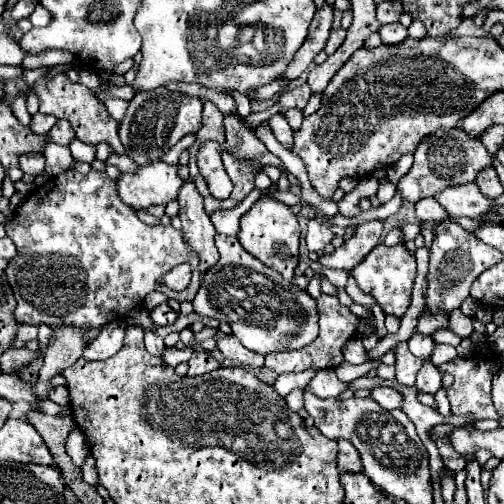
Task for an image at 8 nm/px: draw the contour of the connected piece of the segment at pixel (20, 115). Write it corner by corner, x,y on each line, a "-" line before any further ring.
16,96
16,100
12,102
12,112
14,112
14,116
24,124
24,126
28,126
28,120
30,120
30,114
28,114
28,110
26,110
26,96

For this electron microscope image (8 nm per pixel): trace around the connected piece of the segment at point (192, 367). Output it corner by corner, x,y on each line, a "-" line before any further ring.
196,352
190,360
188,360
188,376
198,376
198,374
206,374
220,368
220,364
208,354
208,352

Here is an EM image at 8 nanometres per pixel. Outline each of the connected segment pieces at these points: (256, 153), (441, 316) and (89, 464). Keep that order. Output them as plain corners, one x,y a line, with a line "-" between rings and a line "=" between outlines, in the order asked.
238,112
224,114
224,128
226,128
226,148
228,148
238,160
254,158
254,160
260,162
260,166
272,164
272,166
279,168
285,175
289,174
282,160
276,158
274,154
270,154
270,152
266,150
266,146
254,136
252,128
244,126
242,118
238,116
=
426,308
420,316
418,316
418,326
416,326
416,330
418,332
422,332
424,336
430,336
430,334
434,334
436,330
444,330
444,328
448,328
448,320
450,316
446,314
446,312
432,312
430,308
=
88,454
86,462
82,464
82,474
84,474
84,480
86,480
88,484
94,486
94,484
98,482
98,476
96,476
96,460
94,460
92,454

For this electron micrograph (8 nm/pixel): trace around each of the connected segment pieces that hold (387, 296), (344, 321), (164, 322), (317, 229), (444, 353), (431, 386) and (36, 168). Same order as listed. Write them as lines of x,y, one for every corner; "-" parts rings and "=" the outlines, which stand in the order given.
378,244
352,270
352,276
356,278
360,290
364,290
366,294
376,298
376,302
382,306
384,314
402,318
410,306
410,294
412,294
412,284
414,284
414,276
416,276
416,260
414,260
414,254
410,254
404,244
396,244
390,248
384,244
=
322,294
318,300
318,314
320,314
320,334
318,338
300,348
300,350
292,350
292,352
272,352
272,356
266,356
266,368
274,370
276,374
286,374
286,372
304,372
304,370
326,370
326,368
336,368
338,364
342,364
342,346
346,344
346,340
350,340
356,334
356,324
358,320
350,320
350,308
342,306
338,302
336,296
328,296
=
160,304
150,312
150,318
158,324
158,326
168,326
176,320
176,314
168,308
168,304
=
310,220
308,222
308,234
306,234
308,250
322,252
324,248
330,246
332,238
334,238
334,232
326,224
320,224
318,220
=
436,344
436,346
434,346
434,352
432,352
432,356
430,356
430,360
438,366
438,364
444,364
444,362
454,360
456,356
458,356
458,352
456,352
456,348
454,348
454,346
=
422,360
422,368
418,372
416,388
428,394
436,394
442,386
442,376
436,372
436,366
430,360
=
30,152
30,154
20,156
20,170
22,170
24,174
38,176
38,174
44,172
44,164
46,164
46,158
44,158
44,154
40,154
40,152

